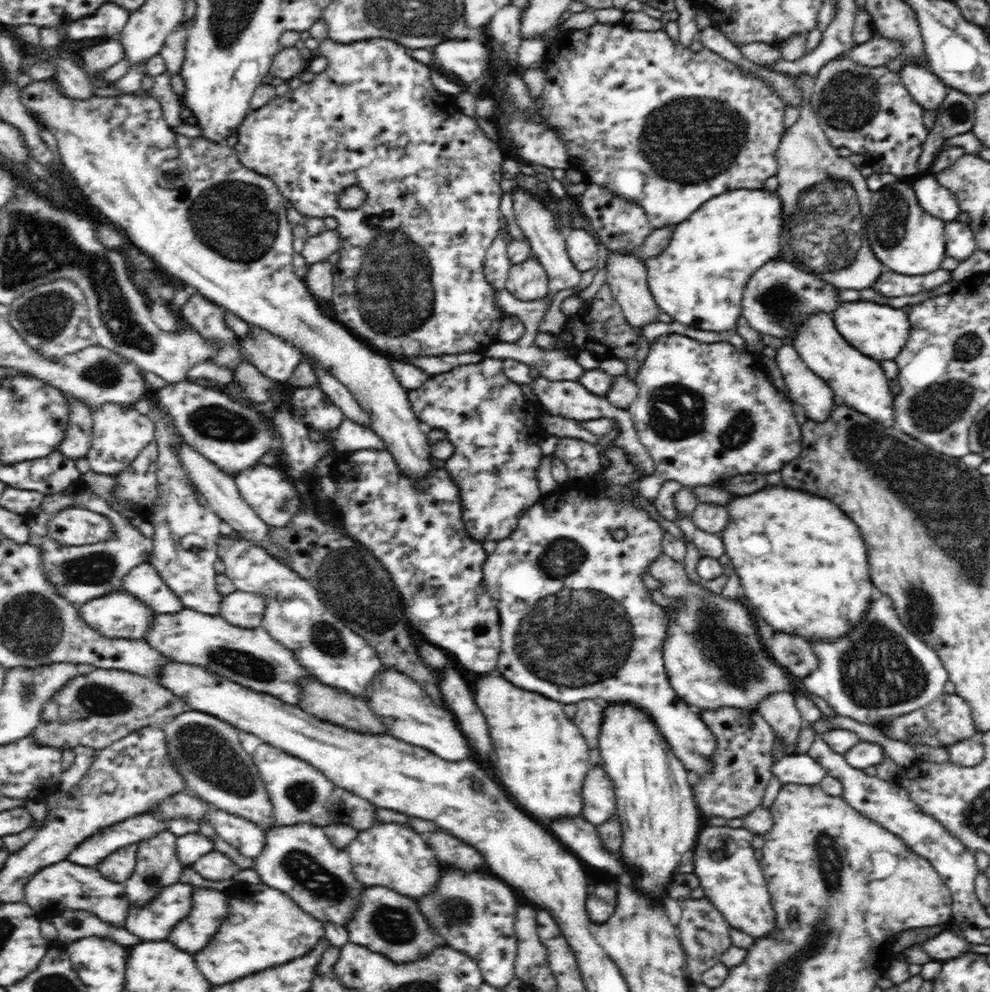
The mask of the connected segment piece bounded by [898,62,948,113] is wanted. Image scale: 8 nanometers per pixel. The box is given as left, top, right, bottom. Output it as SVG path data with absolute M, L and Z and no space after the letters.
M908 62L898 74L904 87L921 108L936 113L944 102L942 98L948 93L946 85L928 67L920 66L919 62Z

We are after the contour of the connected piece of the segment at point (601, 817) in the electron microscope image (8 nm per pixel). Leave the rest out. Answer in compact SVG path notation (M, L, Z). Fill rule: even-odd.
M603 766L591 767L583 782L581 817L600 826L617 814L615 788Z

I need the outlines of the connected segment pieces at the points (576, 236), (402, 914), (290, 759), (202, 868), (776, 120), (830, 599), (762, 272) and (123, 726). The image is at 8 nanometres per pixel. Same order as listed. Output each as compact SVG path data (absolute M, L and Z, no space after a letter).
M586 228L568 230L566 250L573 265L582 273L592 270L598 262L598 246Z
M365 887L361 892L362 904L354 920L346 923L346 930L353 944L380 952L394 958L397 964L410 964L410 958L429 955L436 947L444 947L443 940L430 929L429 922L422 915L416 899L386 887Z
M266 743L255 749L252 758L273 804L273 820L279 826L298 823L312 823L319 827L346 824L353 826L358 832L365 832L378 824L377 807L374 804L357 794L338 788L309 761Z
M218 850L200 856L192 864L193 869L206 880L224 882L240 872L240 867L224 852Z
M596 23L586 29L563 31L559 40L552 46L554 57L544 59L546 72L546 86L542 95L541 116L545 116L545 124L559 132L564 146L568 146L567 153L578 168L582 171L585 181L593 182L607 188L611 194L624 200L629 200L641 206L648 216L648 223L654 229L672 227L687 220L706 201L720 196L730 189L736 188L764 188L765 180L778 172L777 150L780 140L785 133L784 112L785 101L777 95L777 90L770 86L765 78L758 77L756 72L746 72L740 65L726 60L718 53L703 48L700 54L694 54L680 43L674 44L665 30L657 32L628 31L622 24L610 26Z
M764 488L728 504L728 526L720 532L746 598L778 632L813 640L838 640L862 620L872 582L858 526L830 500L814 494Z
M772 259L758 268L746 283L742 293L741 316L761 335L771 334L779 339L790 339L811 314L833 313L841 306L842 302L838 299L840 290L836 286L830 286L816 272L802 272L798 268L800 265L794 261Z
M106 668L79 674L51 699L44 706L41 723L31 735L42 745L60 749L87 746L95 751L102 750L144 726L166 722L192 710L183 699L156 680L134 672Z

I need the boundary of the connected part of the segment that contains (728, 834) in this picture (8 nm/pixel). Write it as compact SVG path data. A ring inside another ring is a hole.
M728 825L718 828L714 828L714 826L704 828L702 832L698 832L698 840L696 840L693 849L693 872L699 878L699 886L703 888L706 899L724 916L731 927L756 940L775 932L775 911L771 904L766 877L762 872L761 864L754 856L754 848L732 848L730 852L728 852L728 848L722 848L722 846L744 846L744 844L748 844L748 838L752 838L754 835L746 828L732 828Z

